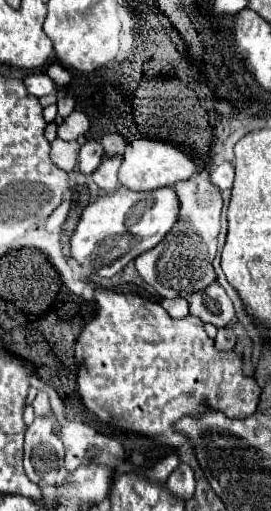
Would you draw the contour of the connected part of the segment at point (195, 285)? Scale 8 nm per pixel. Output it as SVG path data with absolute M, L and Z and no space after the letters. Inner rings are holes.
M209 167L199 169L195 177L175 185L179 199L177 223L167 237L151 251L141 253L135 259L135 267L145 283L149 283L161 297L191 297L207 289L215 281L213 259L217 253L217 235L221 229L221 193L209 181Z

